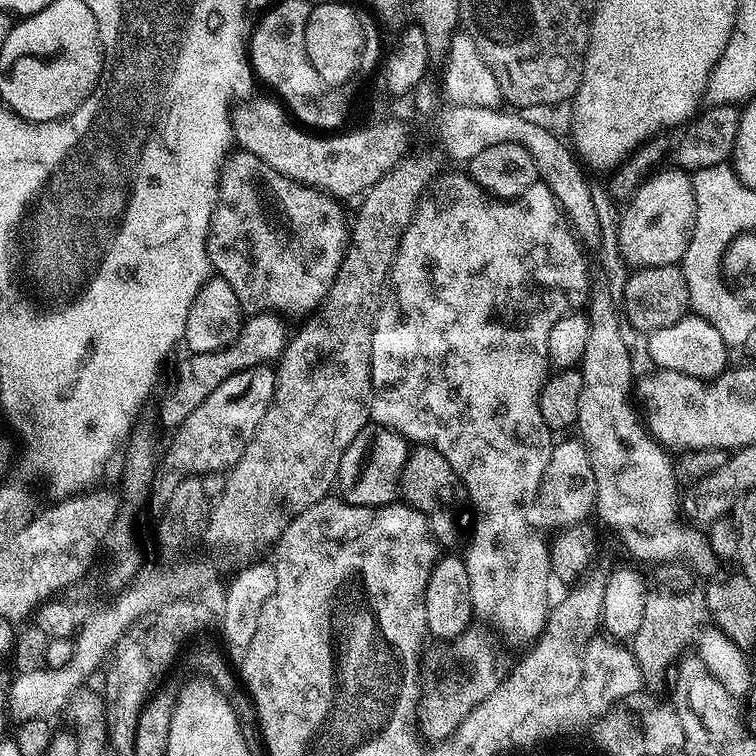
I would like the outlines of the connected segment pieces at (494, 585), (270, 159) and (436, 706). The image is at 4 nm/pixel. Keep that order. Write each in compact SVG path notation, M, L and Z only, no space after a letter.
M464 174L448 176L444 184L445 188L441 192L433 191L423 201L412 224L402 234L390 277L392 301L389 304L387 301L376 314L372 350L372 391L375 399L371 402L371 419L381 424L383 428L399 432L413 445L438 450L438 454L442 454L442 458L450 462L450 466L460 477L467 499L469 496L473 506L476 507L476 533L468 544L468 553L463 553L462 556L466 570L470 574L472 611L477 617L485 616L490 623L513 632L514 635L528 640L527 642L532 642L544 631L544 624L548 620L550 611L548 580L553 579L548 557L549 541L543 540L536 533L535 526L528 521L534 516L534 509L537 507L536 495L540 492L540 483L546 474L546 466L550 466L550 454L554 447L554 433L546 426L546 422L542 422L540 409L540 392L544 388L544 381L550 375L548 338L558 318L569 316L589 303L590 293L593 291L592 272L588 269L588 256L584 253L585 245L581 237L574 231L567 215L562 211L560 201L556 200L555 194L544 183L538 182L530 186L530 190L507 202L489 202L478 191L476 183Z
M275 99L255 100L241 114L239 111L234 120L235 141L252 156L234 156L225 165L220 180L220 199L216 202L212 231L208 234L208 262L215 275L230 282L234 294L238 294L240 307L249 313L308 314L323 303L338 274L346 246L346 224L344 228L335 201L315 187L297 184L284 176L288 173L286 126L293 121L283 103Z
M469 630L453 640L429 643L423 649L418 669L420 699L416 701L415 723L429 742L453 736L471 711L489 699L501 684L502 671L496 665L496 652L480 632Z

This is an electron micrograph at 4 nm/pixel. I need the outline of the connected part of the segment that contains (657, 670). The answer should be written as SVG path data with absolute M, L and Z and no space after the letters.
M649 591L646 606L642 610L642 626L638 626L630 642L631 655L635 657L645 677L662 675L668 666L670 668L673 665L676 654L695 638L696 604L692 598L683 592Z

